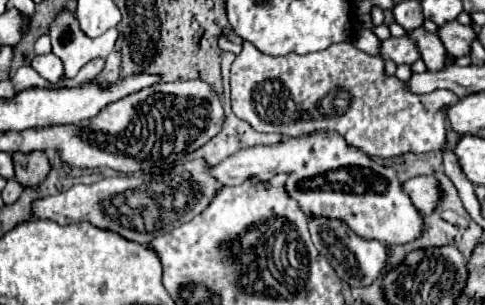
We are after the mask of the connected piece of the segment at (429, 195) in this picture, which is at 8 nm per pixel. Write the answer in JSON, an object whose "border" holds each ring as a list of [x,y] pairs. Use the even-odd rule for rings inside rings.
{"border":[[[417,176],[403,184],[403,192],[411,198],[413,206],[421,214],[431,214],[439,202],[439,188],[433,176]]]}

